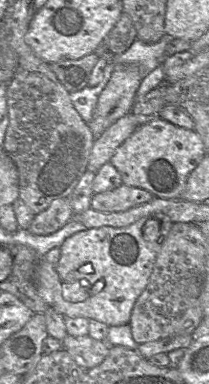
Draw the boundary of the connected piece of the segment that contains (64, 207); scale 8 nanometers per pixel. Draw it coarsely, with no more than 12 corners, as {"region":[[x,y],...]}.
{"region":[[69,198],[35,215],[29,231],[47,236],[73,219]]}

